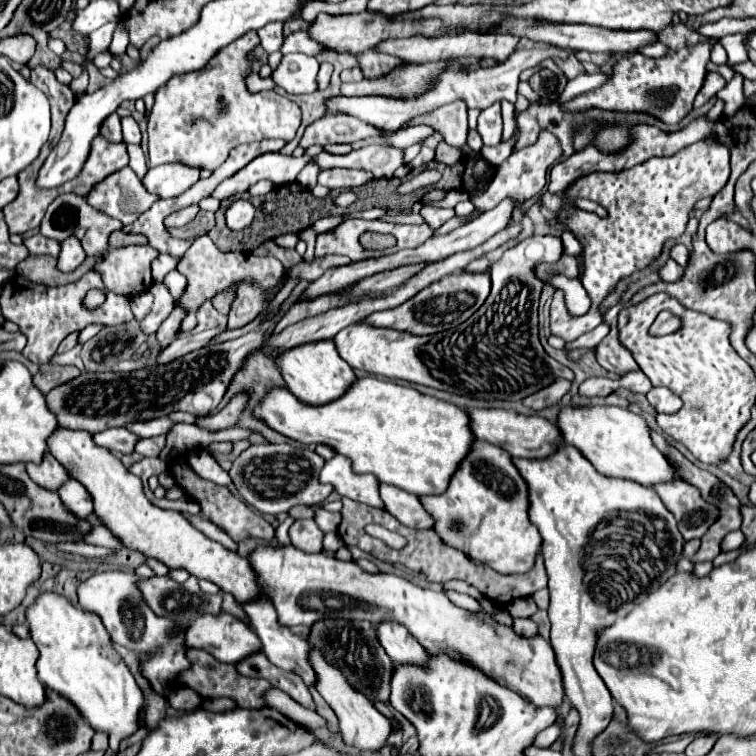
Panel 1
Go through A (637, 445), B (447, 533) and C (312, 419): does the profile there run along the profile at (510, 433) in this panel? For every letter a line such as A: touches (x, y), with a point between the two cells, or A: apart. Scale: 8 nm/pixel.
A: touches (561, 433)
B: touches (495, 446)
C: touches (469, 424)

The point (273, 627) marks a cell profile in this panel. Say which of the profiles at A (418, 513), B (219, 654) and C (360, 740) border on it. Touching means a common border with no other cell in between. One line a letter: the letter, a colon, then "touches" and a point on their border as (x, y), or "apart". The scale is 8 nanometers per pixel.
A: apart
B: touches (256, 635)
C: touches (312, 667)

